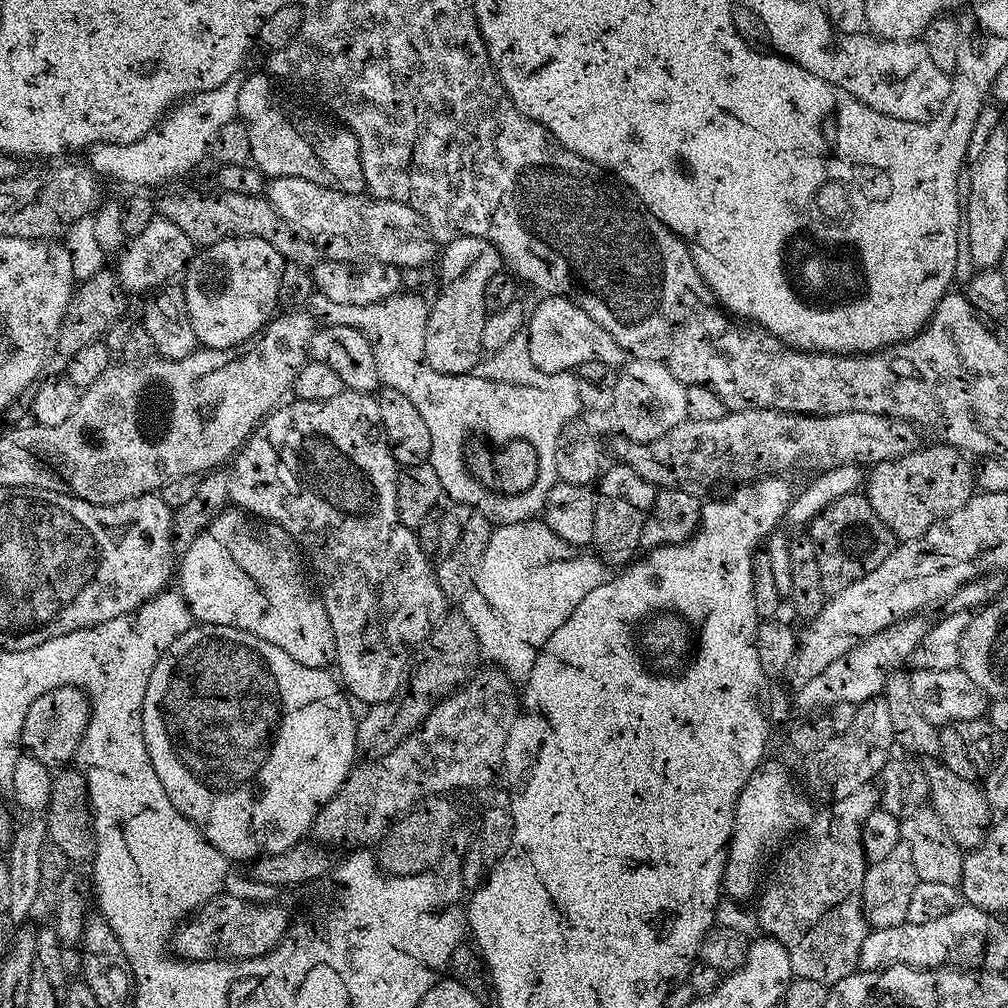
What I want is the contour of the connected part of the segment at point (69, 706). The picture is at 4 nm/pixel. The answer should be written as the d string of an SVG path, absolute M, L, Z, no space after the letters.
M61 682L45 688L34 699L22 725L23 751L49 766L64 766L80 751L80 743L86 734L88 719L92 717L92 705L83 687L72 682Z

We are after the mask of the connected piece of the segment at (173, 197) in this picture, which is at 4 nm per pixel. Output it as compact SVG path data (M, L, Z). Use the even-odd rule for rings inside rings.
M180 188L177 192L168 192L164 197L159 197L158 208L165 217L182 226L200 246L215 244L227 236L267 237L268 223L274 217L274 209L263 195L251 196L223 190L203 192L200 188Z

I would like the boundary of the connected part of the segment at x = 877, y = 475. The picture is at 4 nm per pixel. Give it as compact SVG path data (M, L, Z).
M932 443L936 444L929 448L921 446L910 454L902 454L902 458L890 458L867 469L863 495L867 496L870 506L874 506L874 514L890 526L897 541L913 540L926 534L937 520L961 508L977 491L973 461L949 444Z

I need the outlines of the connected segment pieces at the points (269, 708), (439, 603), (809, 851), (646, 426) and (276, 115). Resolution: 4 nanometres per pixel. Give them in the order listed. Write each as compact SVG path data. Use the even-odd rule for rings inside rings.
M197 623L176 637L176 641L160 655L160 661L148 679L146 698L142 702L142 730L146 750L150 760L172 795L172 801L177 808L189 810L196 808L194 820L202 829L204 837L216 849L228 857L229 861L251 861L258 856L265 856L268 852L281 852L289 846L294 846L299 840L305 839L311 833L312 823L316 820L320 808L330 798L334 798L336 791L346 782L358 760L356 750L356 721L357 713L352 713L353 701L346 695L341 681L335 675L331 676L328 668L311 668L303 664L286 652L274 646L270 641L258 638L254 633L229 624Z
M341 390L333 396L325 396L323 400L293 399L291 403L285 403L269 412L257 424L251 436L241 444L230 464L228 494L231 503L237 509L243 510L261 521L282 526L291 534L314 573L320 598L326 606L326 614L330 618L330 630L334 630L334 646L336 647L334 664L335 667L340 667L338 676L346 689L347 695L353 701L359 702L361 700L364 706L381 704L390 698L394 698L396 693L400 691L406 675L410 653L416 645L427 640L430 633L436 629L436 625L444 619L450 608L450 600L449 597L444 595L442 586L436 579L433 561L430 559L429 553L425 552L423 546L420 545L419 535L404 523L400 515L398 480L401 469L398 467L396 453L393 452L392 445L388 443L382 431L379 399L367 392Z
M872 786L854 790L846 798L821 807L807 828L779 853L781 856L773 864L771 861L763 877L754 916L759 927L764 927L763 931L786 950L795 977L831 986L857 971L858 953L870 931L860 905L866 867L860 830L864 819L877 807L878 792Z
M632 358L619 369L619 374L614 417L627 439L645 444L654 438L662 438L662 434L688 419L686 385L662 362Z
M267 71L246 76L239 81L240 89L235 89L234 95L239 119L244 121L250 134L253 165L269 177L327 178L340 186L355 185L352 183L363 177L360 144L349 128L331 119L323 120L318 113L295 104Z

